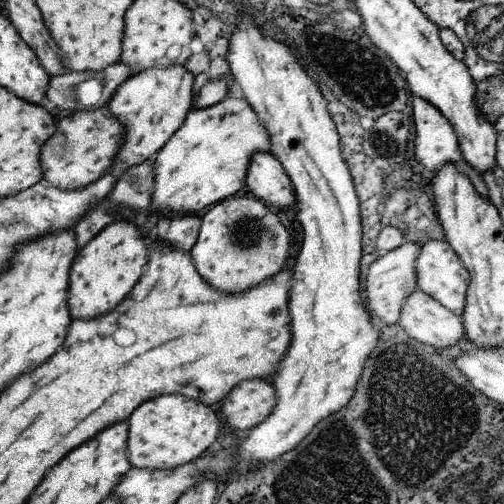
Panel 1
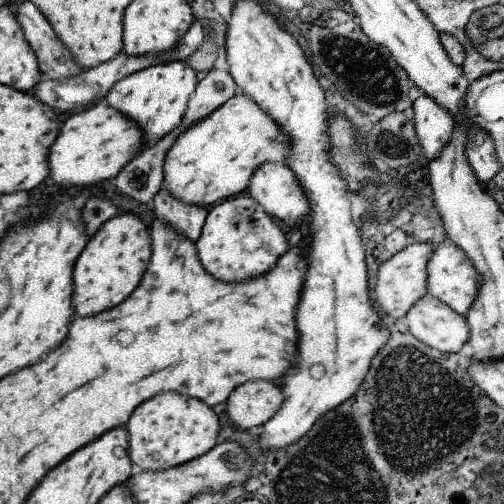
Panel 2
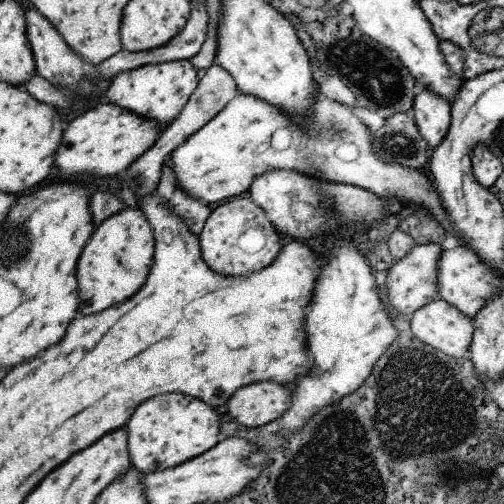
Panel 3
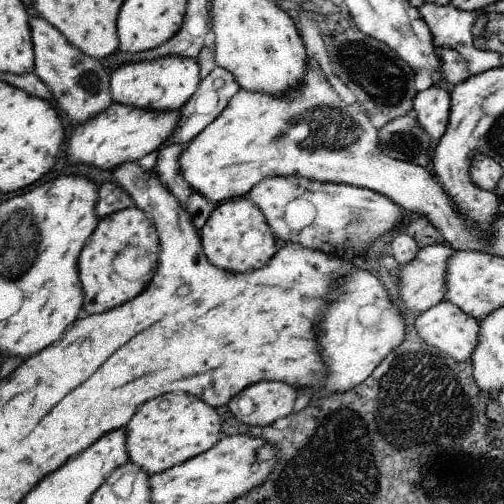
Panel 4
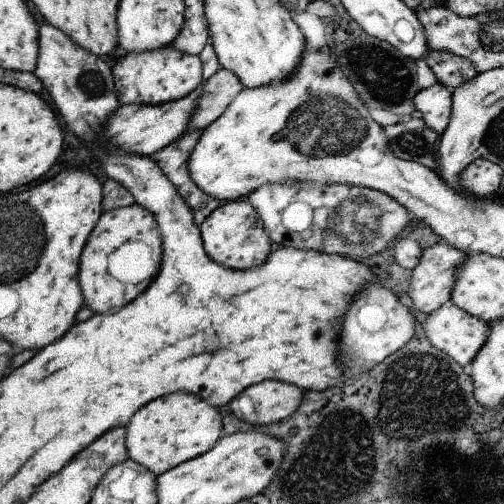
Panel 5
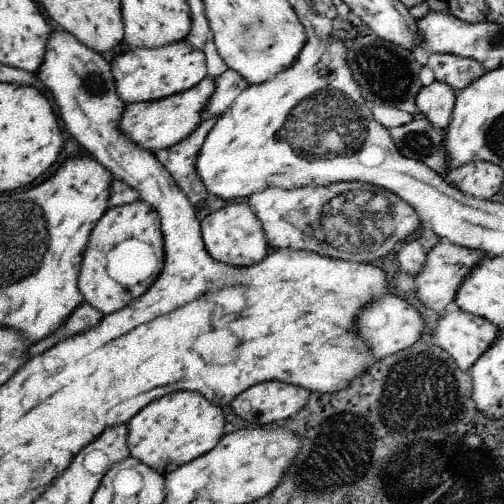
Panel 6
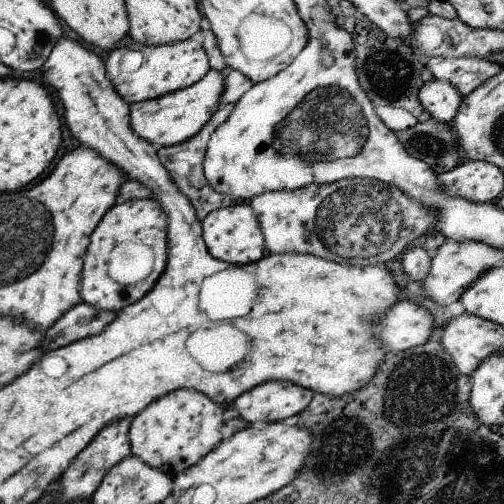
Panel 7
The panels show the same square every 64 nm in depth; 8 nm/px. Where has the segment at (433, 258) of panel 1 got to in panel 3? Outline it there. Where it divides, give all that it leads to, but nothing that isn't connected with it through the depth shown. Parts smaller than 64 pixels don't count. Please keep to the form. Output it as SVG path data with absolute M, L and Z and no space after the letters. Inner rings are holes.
M455 246L451 250L443 250L439 254L439 264L437 264L437 300L445 300L451 306L455 306L461 314L465 314L467 318L473 318L483 304L495 296L499 292L499 288L503 286L501 278L497 278L493 274L493 270L489 270L475 252L471 252L465 246Z

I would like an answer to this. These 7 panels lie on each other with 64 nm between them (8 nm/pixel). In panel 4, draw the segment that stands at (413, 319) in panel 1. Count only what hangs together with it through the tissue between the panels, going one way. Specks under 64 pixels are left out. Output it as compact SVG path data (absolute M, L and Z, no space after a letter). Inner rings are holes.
M437 302L435 306L431 306L431 310L423 310L423 314L415 316L413 330L429 348L433 346L433 348L445 352L455 362L469 360L471 354L475 352L477 338L479 338L479 322L473 320L471 316L463 314L455 304L449 304L449 302Z

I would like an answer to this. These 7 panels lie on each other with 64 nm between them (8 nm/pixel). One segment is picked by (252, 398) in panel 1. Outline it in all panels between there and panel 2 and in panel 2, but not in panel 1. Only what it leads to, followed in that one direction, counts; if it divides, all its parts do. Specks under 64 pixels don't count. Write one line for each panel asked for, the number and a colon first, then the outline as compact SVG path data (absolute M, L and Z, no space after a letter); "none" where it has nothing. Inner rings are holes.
2: M251 380L233 390L227 402L223 404L223 414L227 422L233 422L237 428L253 430L265 424L279 408L283 396L279 388L271 382Z

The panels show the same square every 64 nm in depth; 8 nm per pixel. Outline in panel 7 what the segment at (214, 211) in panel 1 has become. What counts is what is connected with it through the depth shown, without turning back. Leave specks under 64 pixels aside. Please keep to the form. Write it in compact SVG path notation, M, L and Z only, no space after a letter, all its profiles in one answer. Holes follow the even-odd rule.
M233 202L227 208L209 212L201 220L201 228L203 228L203 242L215 260L221 260L221 262L227 262L229 266L247 270L249 264L255 264L265 258L263 256L263 238L265 236L259 230L259 220L249 202Z

